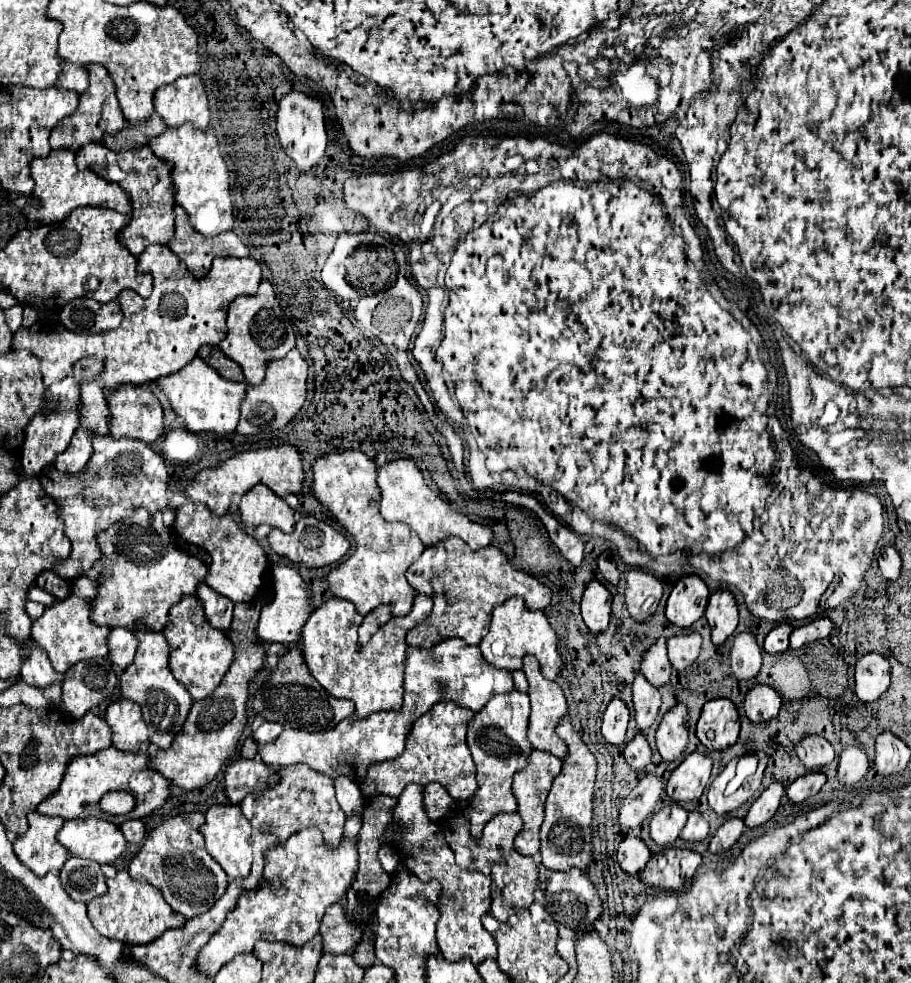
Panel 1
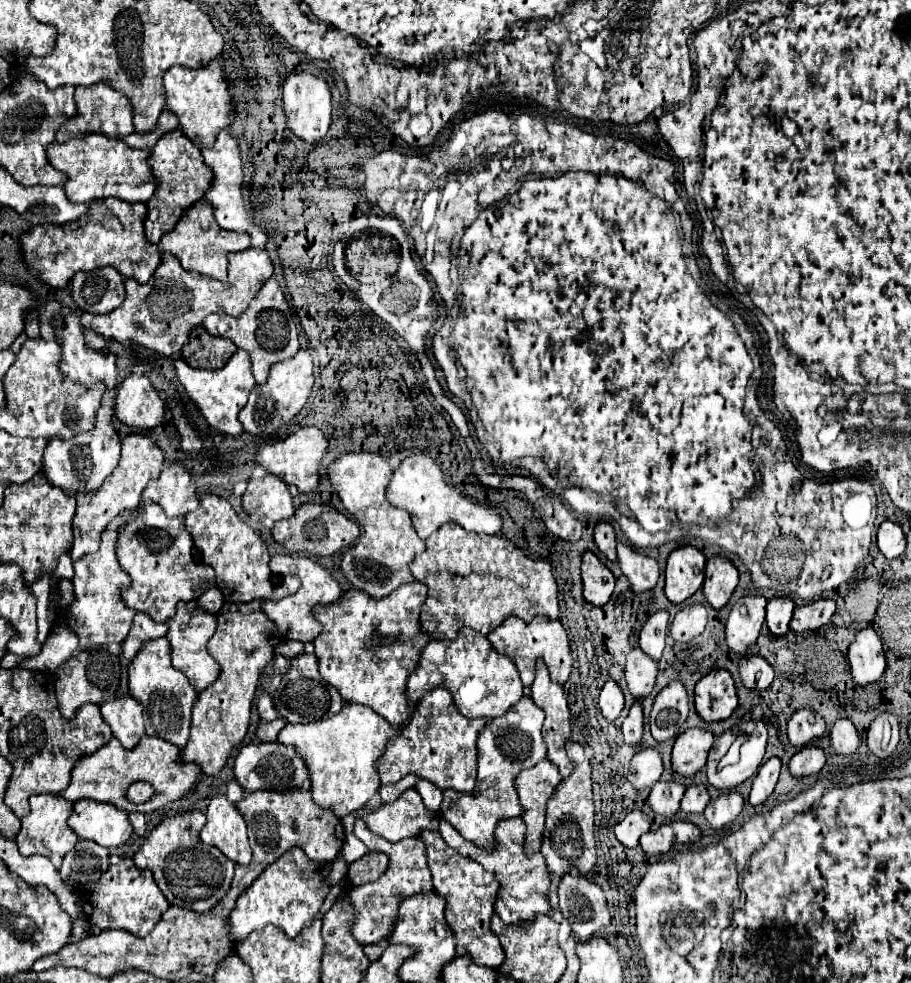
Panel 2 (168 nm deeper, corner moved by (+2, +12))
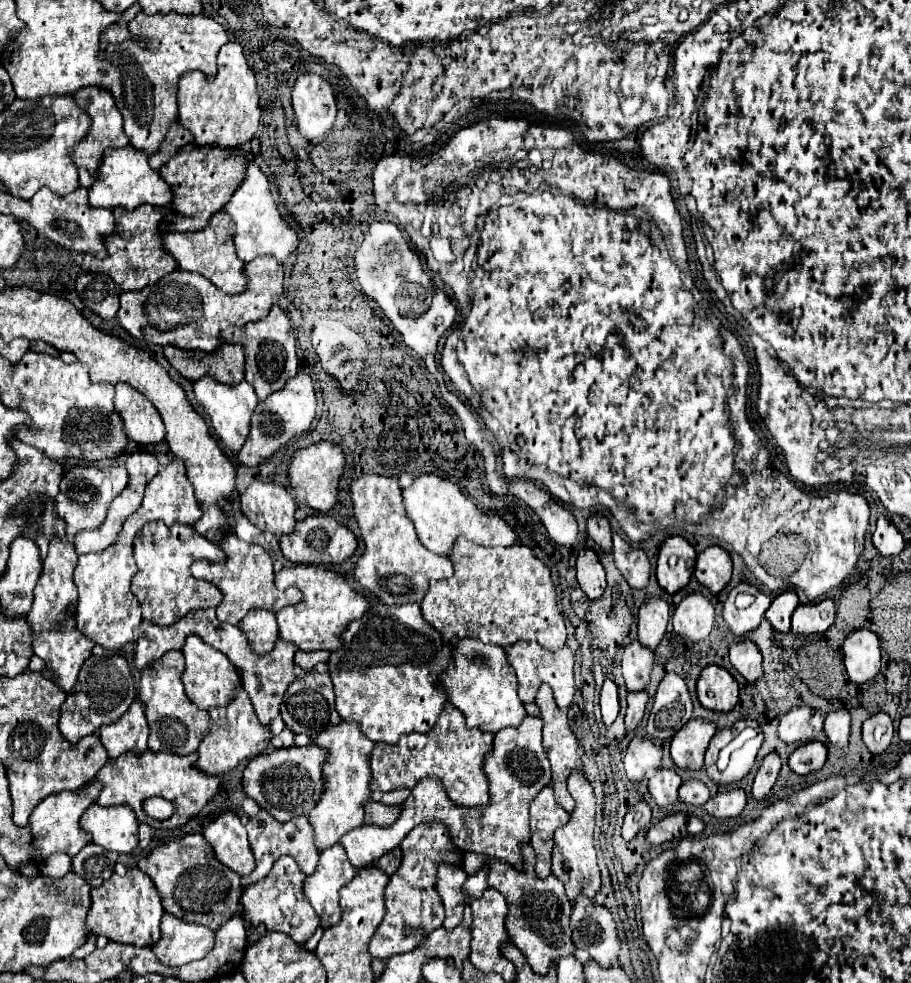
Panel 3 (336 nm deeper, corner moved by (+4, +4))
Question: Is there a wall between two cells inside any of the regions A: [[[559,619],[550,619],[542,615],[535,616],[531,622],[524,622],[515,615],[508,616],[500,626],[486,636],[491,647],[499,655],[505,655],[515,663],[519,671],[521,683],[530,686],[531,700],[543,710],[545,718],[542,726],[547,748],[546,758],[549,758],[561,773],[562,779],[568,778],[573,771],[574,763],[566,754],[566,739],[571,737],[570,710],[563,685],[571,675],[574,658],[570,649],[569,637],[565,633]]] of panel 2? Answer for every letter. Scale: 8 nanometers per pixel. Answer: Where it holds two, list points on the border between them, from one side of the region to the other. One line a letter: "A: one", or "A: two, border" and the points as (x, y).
A: two, border (561, 684), (550, 679), (546, 665), (539, 657), (534, 663), (534, 677), (530, 686)

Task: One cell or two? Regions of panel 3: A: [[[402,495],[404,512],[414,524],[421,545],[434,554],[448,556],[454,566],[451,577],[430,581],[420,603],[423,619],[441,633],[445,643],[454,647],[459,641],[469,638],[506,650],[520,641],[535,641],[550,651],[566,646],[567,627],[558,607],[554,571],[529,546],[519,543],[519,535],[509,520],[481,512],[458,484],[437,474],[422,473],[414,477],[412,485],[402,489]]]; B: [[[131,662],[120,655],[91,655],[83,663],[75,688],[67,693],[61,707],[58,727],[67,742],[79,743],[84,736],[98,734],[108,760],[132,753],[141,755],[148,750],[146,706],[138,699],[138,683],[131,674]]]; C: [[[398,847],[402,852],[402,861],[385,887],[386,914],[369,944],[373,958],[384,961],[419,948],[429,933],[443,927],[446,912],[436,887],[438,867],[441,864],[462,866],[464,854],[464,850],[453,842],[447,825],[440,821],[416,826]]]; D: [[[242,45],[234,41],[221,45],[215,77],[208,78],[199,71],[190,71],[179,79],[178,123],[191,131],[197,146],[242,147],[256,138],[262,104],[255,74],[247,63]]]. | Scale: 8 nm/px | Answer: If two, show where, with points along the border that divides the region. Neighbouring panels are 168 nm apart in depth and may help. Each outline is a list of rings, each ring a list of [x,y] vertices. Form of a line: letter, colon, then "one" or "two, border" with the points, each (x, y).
A: two, border (518, 543), (507, 546), (485, 546), (460, 535), (452, 544), (448, 555)
B: two, border (137, 699), (114, 722), (104, 725), (98, 733)
C: one
D: one

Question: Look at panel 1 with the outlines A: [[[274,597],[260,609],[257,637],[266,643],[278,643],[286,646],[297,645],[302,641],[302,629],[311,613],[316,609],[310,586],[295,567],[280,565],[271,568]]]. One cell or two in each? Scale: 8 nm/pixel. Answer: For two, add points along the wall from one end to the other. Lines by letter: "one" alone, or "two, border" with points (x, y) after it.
A: one

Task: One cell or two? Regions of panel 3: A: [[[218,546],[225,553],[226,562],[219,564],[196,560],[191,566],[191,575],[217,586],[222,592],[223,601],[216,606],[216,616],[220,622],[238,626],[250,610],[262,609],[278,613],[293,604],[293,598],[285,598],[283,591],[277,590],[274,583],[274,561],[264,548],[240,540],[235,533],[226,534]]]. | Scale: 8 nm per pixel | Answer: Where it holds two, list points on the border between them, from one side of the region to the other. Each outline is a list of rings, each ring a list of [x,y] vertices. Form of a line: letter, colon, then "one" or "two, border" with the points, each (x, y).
A: one

